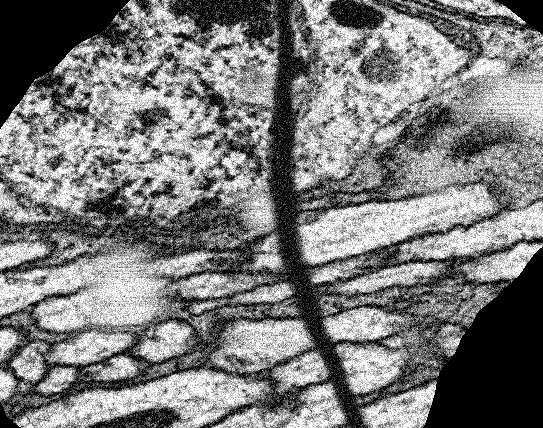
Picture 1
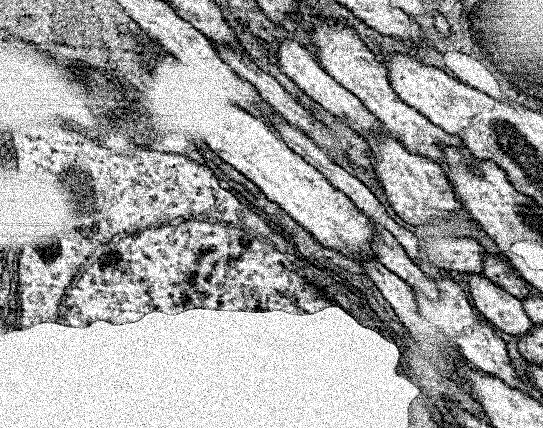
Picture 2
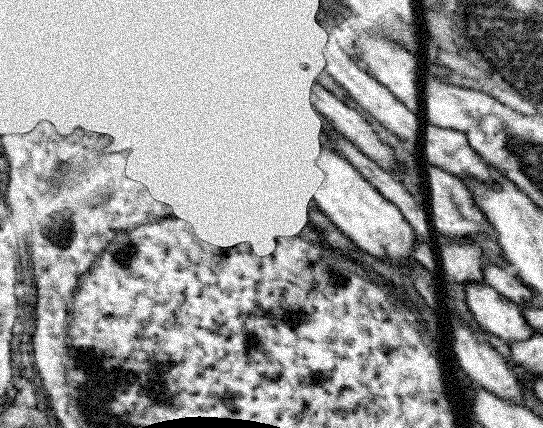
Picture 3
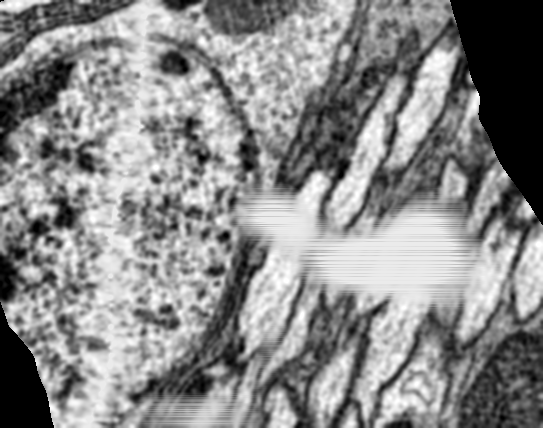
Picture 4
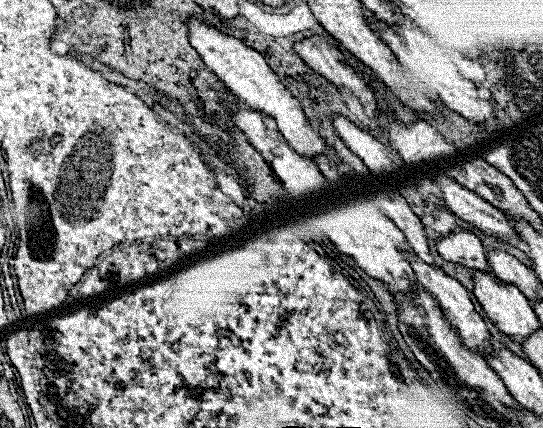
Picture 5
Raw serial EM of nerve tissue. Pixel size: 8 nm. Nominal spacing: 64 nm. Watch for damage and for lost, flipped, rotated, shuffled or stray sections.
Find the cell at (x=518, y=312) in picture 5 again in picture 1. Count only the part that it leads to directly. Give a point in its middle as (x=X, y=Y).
(x=89, y=347)

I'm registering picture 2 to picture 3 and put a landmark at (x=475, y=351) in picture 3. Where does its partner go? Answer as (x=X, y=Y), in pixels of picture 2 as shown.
(x=489, y=352)

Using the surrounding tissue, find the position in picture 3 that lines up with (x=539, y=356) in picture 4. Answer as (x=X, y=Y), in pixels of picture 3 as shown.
(x=494, y=9)

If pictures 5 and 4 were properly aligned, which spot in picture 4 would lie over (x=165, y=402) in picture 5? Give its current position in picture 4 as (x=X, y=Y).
(x=45, y=194)

